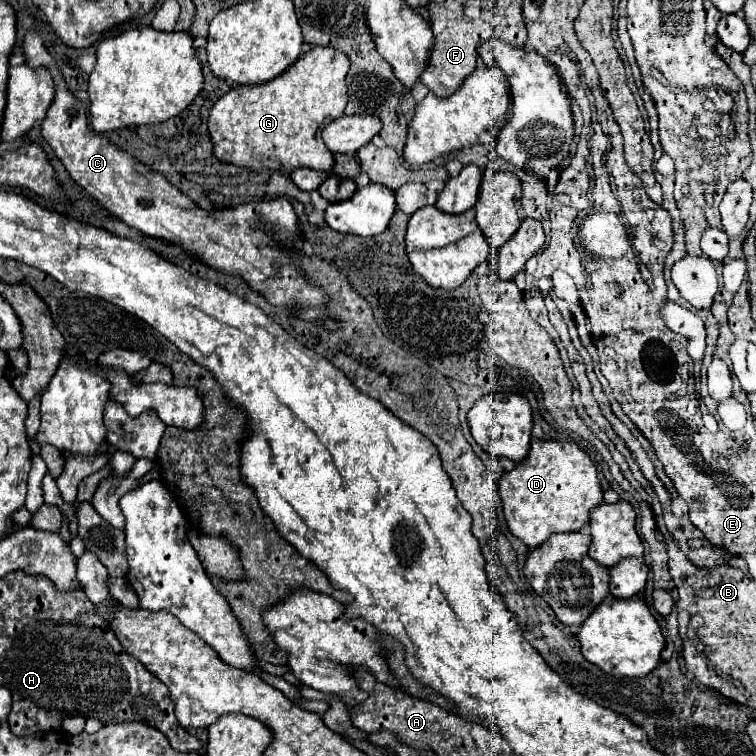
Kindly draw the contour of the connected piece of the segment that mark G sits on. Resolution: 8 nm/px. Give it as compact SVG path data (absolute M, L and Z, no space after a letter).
M314 45L306 53L302 53L284 73L278 77L262 83L262 85L236 85L224 97L220 97L208 119L208 131L214 143L214 155L220 161L242 165L250 171L262 169L276 169L280 173L292 171L296 167L310 167L318 171L332 173L336 165L334 153L324 145L322 137L316 141L316 133L322 131L322 125L328 119L340 117L348 103L346 95L346 73L350 69L350 59L344 51L336 47L322 47Z

